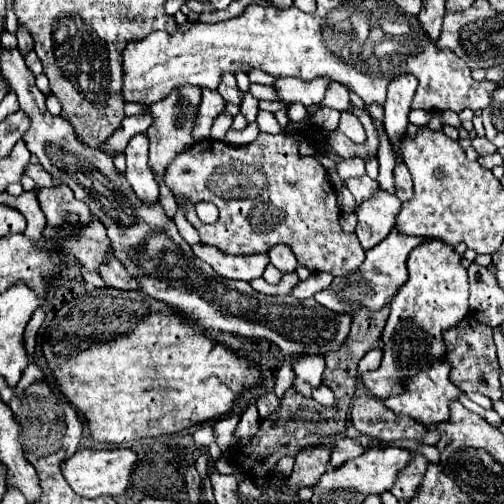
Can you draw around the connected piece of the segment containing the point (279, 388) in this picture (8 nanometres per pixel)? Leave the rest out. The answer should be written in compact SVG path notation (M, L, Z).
M282 367L282 369L278 369L276 387L274 387L274 393L276 393L278 399L282 399L282 395L286 393L286 389L292 387L292 381L294 381L294 371L292 371L292 367Z

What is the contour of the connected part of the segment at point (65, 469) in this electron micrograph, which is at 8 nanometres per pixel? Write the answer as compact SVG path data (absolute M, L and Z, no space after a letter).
M80 449L62 467L62 475L74 487L74 491L86 499L96 499L100 495L122 495L130 483L130 471L136 465L136 453L130 449Z

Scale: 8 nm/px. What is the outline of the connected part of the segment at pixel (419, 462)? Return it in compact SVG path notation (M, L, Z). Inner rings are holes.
M414 453L408 467L404 471L400 471L396 485L392 487L392 495L412 501L418 495L418 487L424 479L426 467L428 467L428 459L422 453Z

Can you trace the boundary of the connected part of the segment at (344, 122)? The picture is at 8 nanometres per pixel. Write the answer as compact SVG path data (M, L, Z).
M342 111L338 129L340 129L348 139L352 139L354 143L364 143L364 141L366 141L366 131L364 131L362 123L360 123L350 111Z

